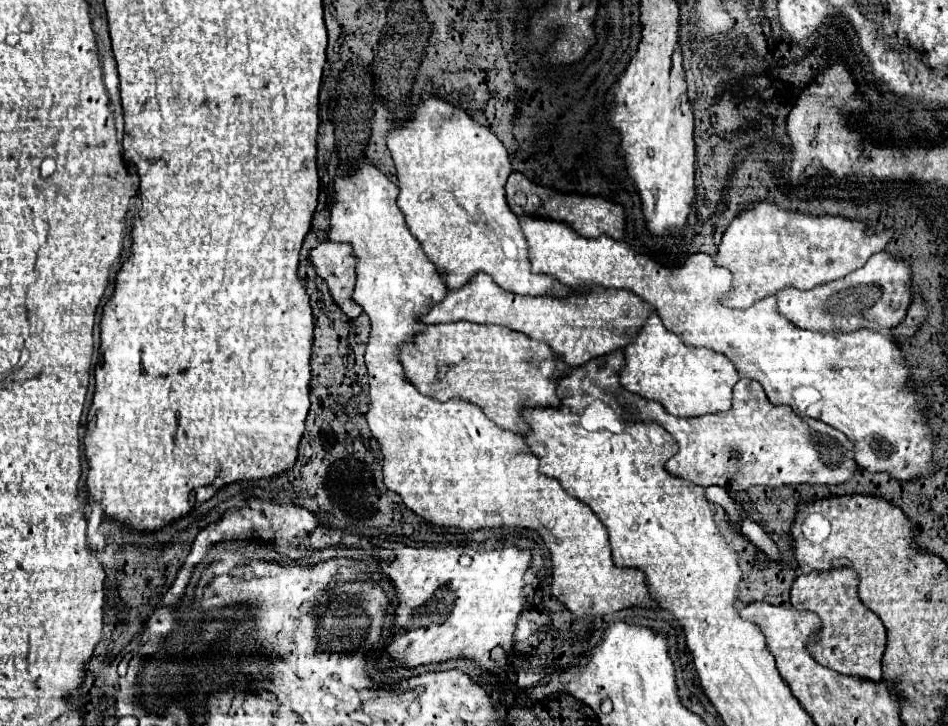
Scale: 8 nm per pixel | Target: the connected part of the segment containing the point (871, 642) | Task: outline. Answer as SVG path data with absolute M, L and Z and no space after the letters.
M842 567L828 573L812 571L800 575L790 593L790 603L794 609L812 611L822 619L822 631L818 639L808 645L812 657L824 667L830 667L844 675L860 675L872 681L882 679L882 655L886 649L886 629L876 613L872 613L858 597L860 577L856 571Z

